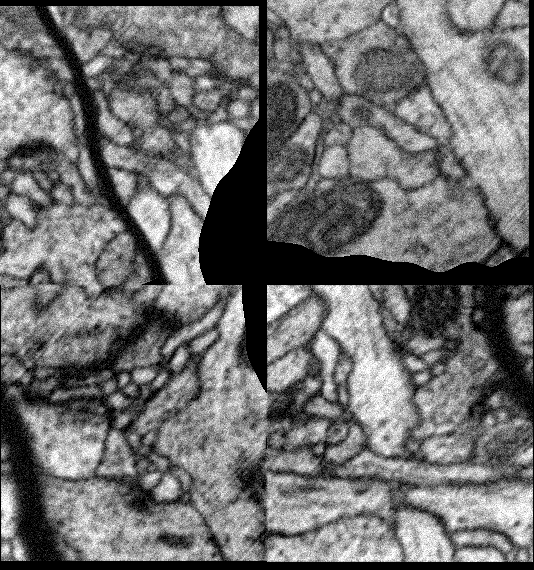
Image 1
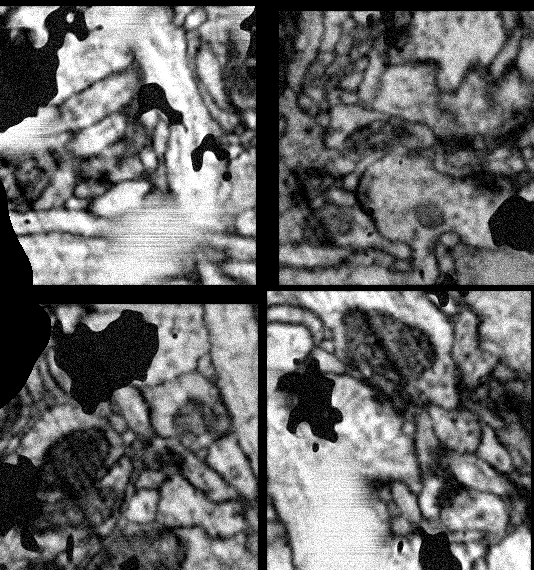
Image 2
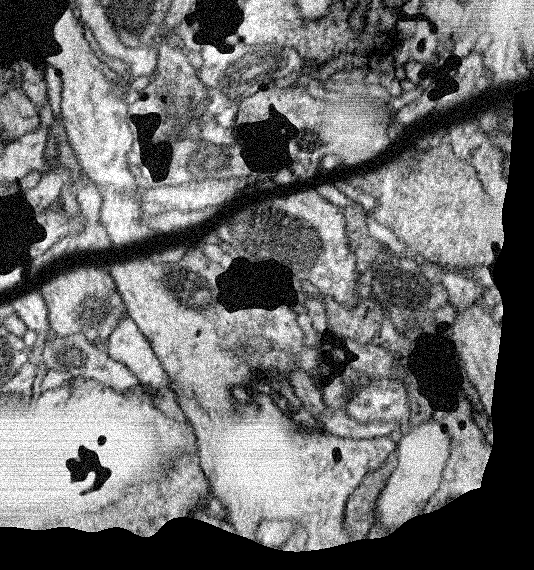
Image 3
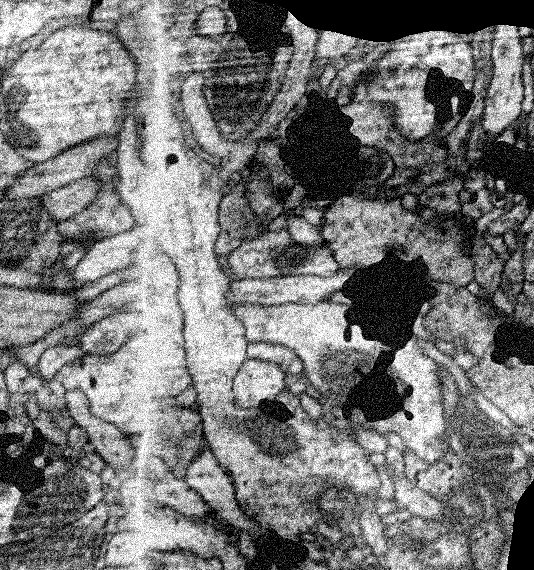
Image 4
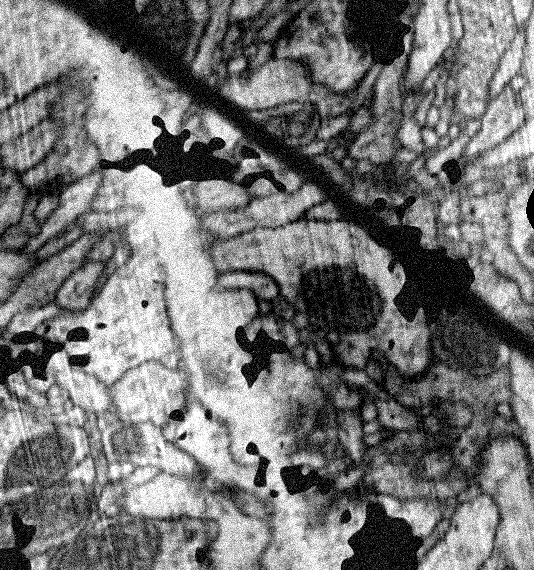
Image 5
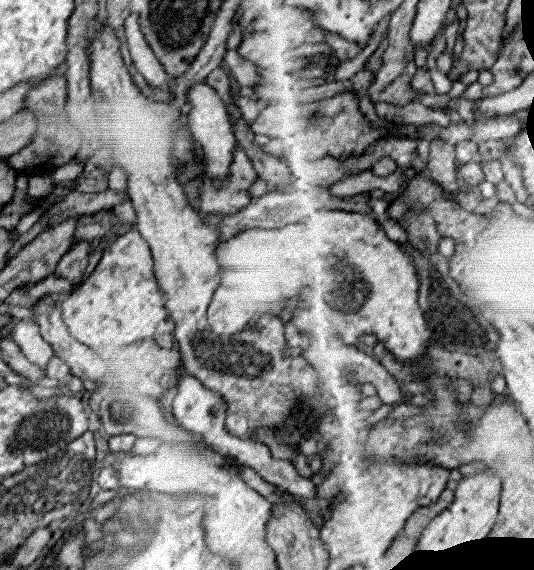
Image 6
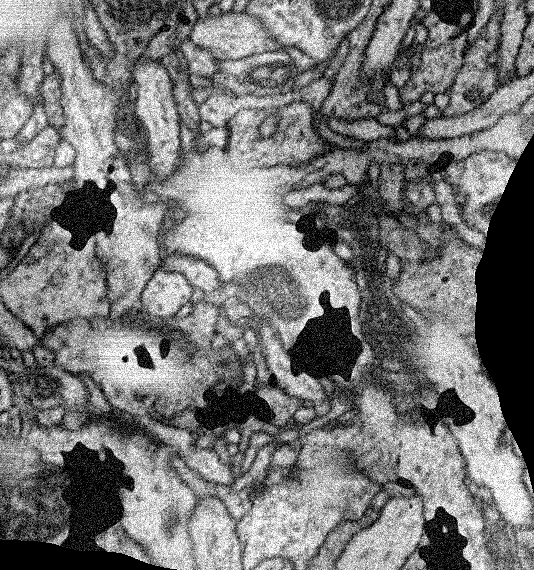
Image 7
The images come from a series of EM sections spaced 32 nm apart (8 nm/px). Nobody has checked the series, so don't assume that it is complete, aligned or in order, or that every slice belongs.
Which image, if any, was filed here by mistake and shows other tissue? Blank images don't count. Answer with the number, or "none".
none

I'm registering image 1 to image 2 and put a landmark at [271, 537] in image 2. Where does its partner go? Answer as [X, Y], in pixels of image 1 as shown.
[463, 196]

